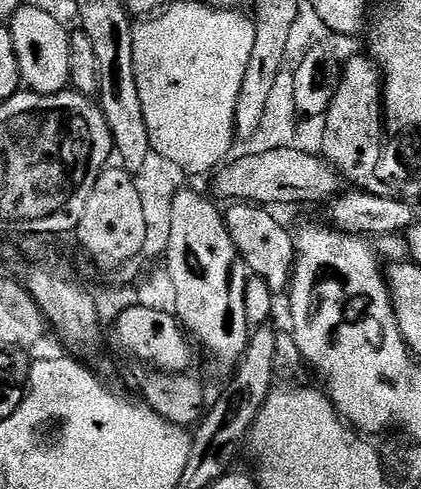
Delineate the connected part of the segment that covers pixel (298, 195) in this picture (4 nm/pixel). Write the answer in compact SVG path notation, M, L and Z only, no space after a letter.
M286 145L260 155L235 157L213 175L213 178L215 177L213 197L218 200L227 198L227 203L230 204L248 202L274 208L277 202L326 204L343 193L344 179L335 166L331 166L325 157L317 153L305 154L304 151L296 149L293 145Z

